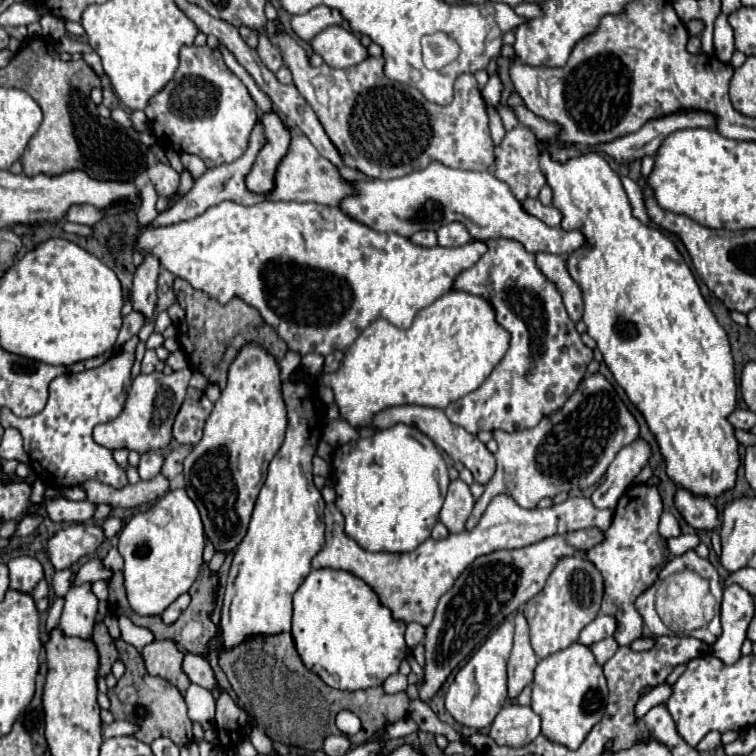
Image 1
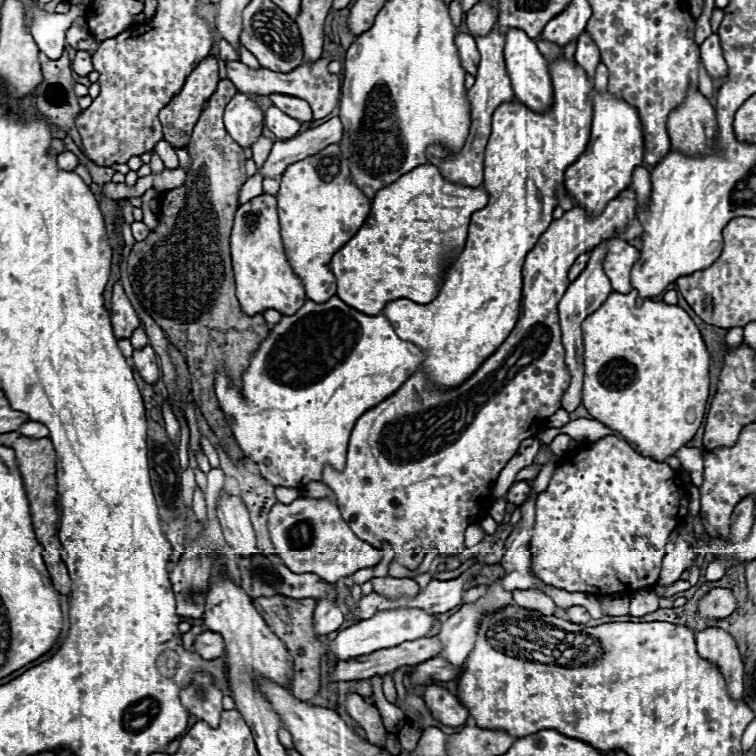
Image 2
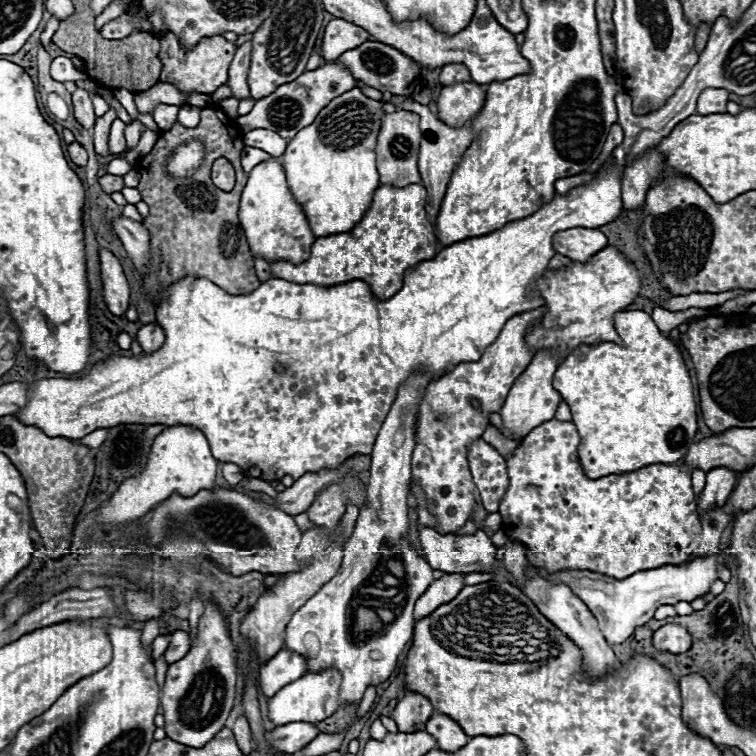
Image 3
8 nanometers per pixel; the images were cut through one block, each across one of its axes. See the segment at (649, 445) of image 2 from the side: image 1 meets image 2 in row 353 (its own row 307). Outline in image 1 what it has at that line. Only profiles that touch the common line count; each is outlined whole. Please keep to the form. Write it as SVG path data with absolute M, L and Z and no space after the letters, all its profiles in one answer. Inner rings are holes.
M542 154L540 156L540 168L542 172L546 174L548 178L548 184L552 186L554 190L554 206L562 212L562 228L564 230L582 230L586 234L588 230L588 236L592 240L592 248L580 248L576 250L574 254L570 254L568 258L568 270L570 270L570 276L578 282L580 290L582 290L582 296L584 296L584 324L588 328L588 334L596 340L598 344L598 350L604 354L604 362L606 366L610 368L614 380L624 388L628 400L642 412L650 432L654 434L658 446L660 446L660 452L666 460L666 474L668 478L676 484L676 486L684 486L684 490L692 490L692 494L704 494L704 498L718 498L720 494L728 492L728 490L734 490L736 486L736 472L738 472L738 466L740 466L740 454L738 454L738 440L734 436L734 426L728 422L728 414L732 414L732 410L736 408L736 376L734 376L734 360L732 360L732 354L730 354L730 344L728 344L728 336L724 332L724 328L718 324L718 320L714 318L714 314L710 312L706 300L702 298L700 294L700 288L690 272L690 268L686 266L684 258L680 256L680 252L676 250L674 242L670 238L666 238L660 230L656 228L650 228L650 226L644 226L640 220L636 220L632 216L632 208L630 208L630 202L628 202L628 196L622 188L622 182L620 182L620 176L608 166L608 162L604 160L602 154L584 154L584 156L578 156L578 158L572 158L568 160L566 164L560 164L560 162L554 162L550 160L548 154ZM588 216L588 220L586 220ZM622 326L630 326L632 330L628 334L622 332Z

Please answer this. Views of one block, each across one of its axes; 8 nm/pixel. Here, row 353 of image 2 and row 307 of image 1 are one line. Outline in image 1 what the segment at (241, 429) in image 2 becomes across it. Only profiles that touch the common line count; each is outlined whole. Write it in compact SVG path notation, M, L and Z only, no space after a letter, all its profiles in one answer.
M268 200L258 202L256 206L220 202L194 220L162 228L148 226L136 236L136 248L154 254L162 268L188 280L196 290L210 294L220 304L238 296L258 308L266 324L286 340L290 350L300 354L316 352L322 356L328 356L334 350L346 350L376 318L386 318L398 328L408 328L418 310L450 292L456 276L472 268L488 250L480 240L472 240L458 248L416 246L410 238L400 234L376 232L370 226L348 218L340 208L320 206L316 202Z

